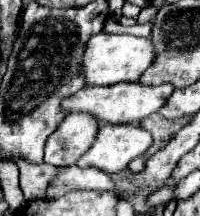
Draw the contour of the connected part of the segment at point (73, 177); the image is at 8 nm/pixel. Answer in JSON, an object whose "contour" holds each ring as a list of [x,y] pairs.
{"contour":[[[72,164],[58,168],[56,178],[46,188],[46,198],[60,198],[70,190],[116,190],[116,184],[96,168],[78,168]]]}

